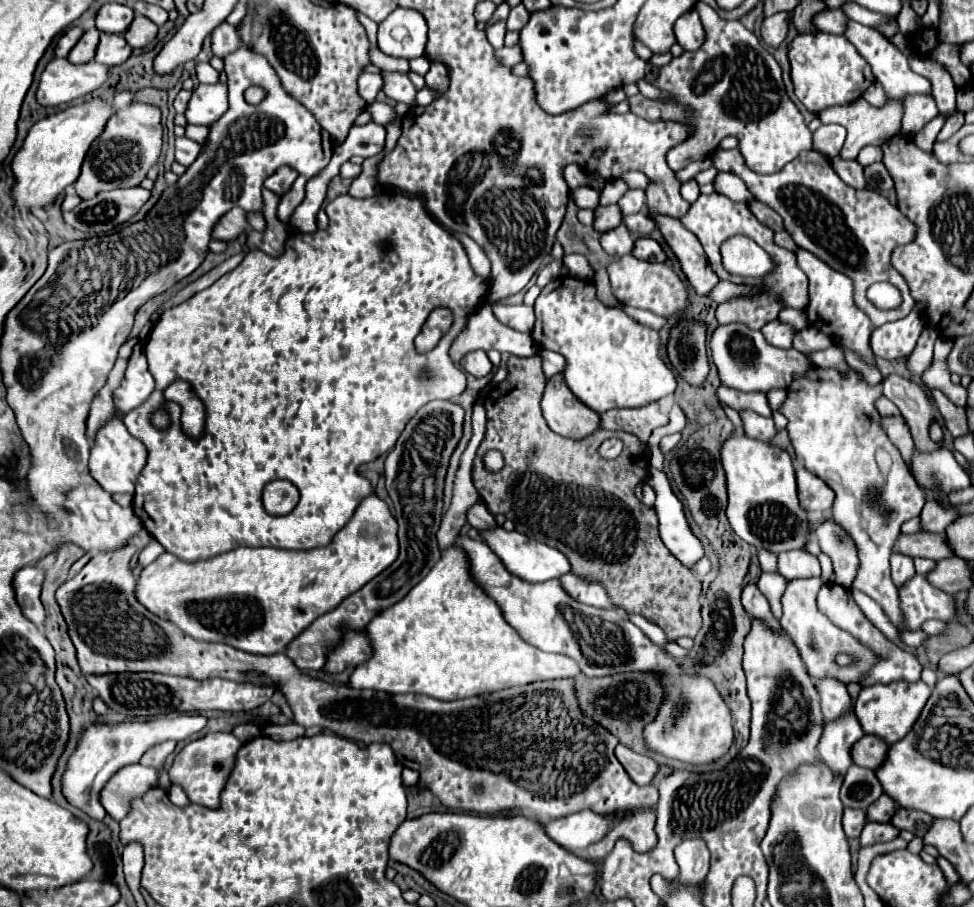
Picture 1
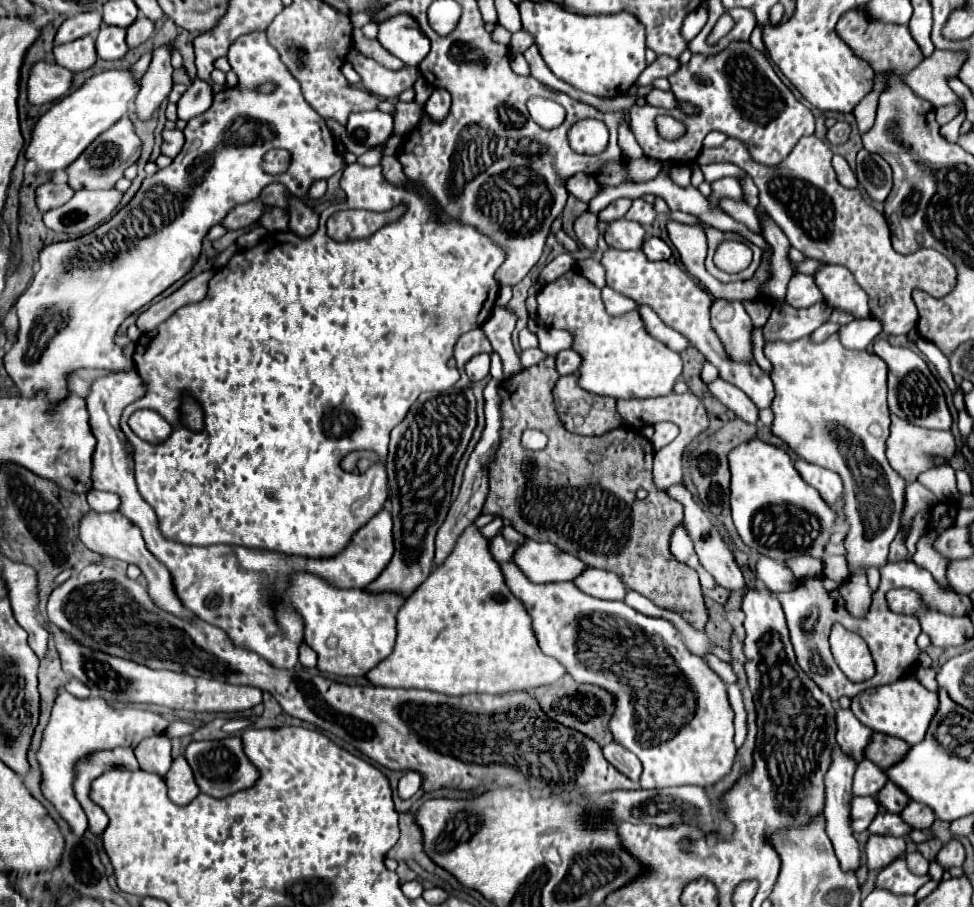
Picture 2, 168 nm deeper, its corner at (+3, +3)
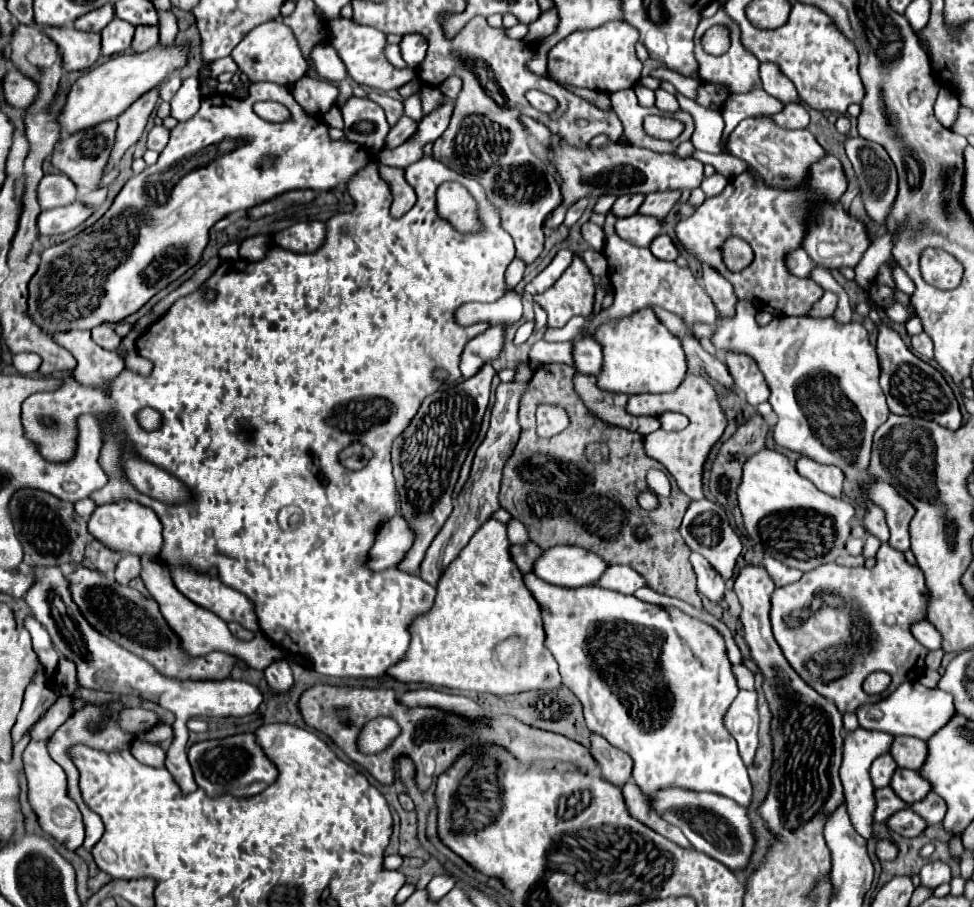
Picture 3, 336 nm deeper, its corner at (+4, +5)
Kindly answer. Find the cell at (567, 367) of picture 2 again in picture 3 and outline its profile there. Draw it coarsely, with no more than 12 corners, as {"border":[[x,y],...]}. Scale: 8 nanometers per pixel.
{"border":[[590,336],[572,344],[574,368],[598,374],[600,344]]}

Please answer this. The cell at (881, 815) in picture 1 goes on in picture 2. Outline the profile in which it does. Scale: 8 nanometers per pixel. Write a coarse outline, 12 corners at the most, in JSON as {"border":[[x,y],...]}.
{"border":[[893,782],[877,794],[879,804],[893,814],[909,804],[909,796]]}

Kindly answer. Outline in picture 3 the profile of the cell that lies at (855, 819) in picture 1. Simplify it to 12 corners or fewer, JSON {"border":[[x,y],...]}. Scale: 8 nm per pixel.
{"border":[[892,788],[874,792],[874,822],[888,820],[894,812],[908,808]]}

